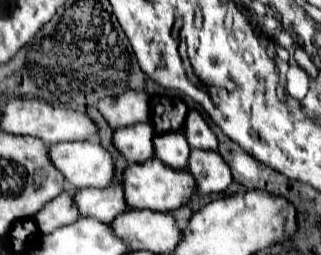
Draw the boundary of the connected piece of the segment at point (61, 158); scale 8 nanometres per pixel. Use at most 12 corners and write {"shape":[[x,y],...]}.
{"shape":[[96,140],[52,144],[72,188],[106,188],[110,152]]}

